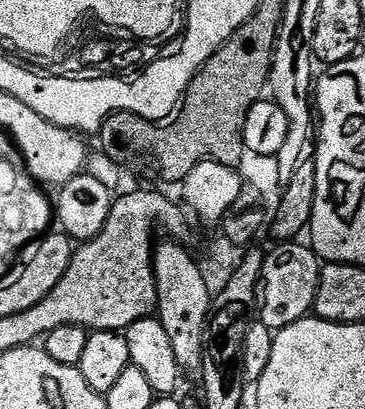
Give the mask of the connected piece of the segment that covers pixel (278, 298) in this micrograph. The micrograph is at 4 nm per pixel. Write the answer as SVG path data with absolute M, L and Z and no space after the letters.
M283 242L264 257L260 284L259 320L271 331L279 331L287 325L304 319L315 305L319 289L321 261L310 245L301 242Z

